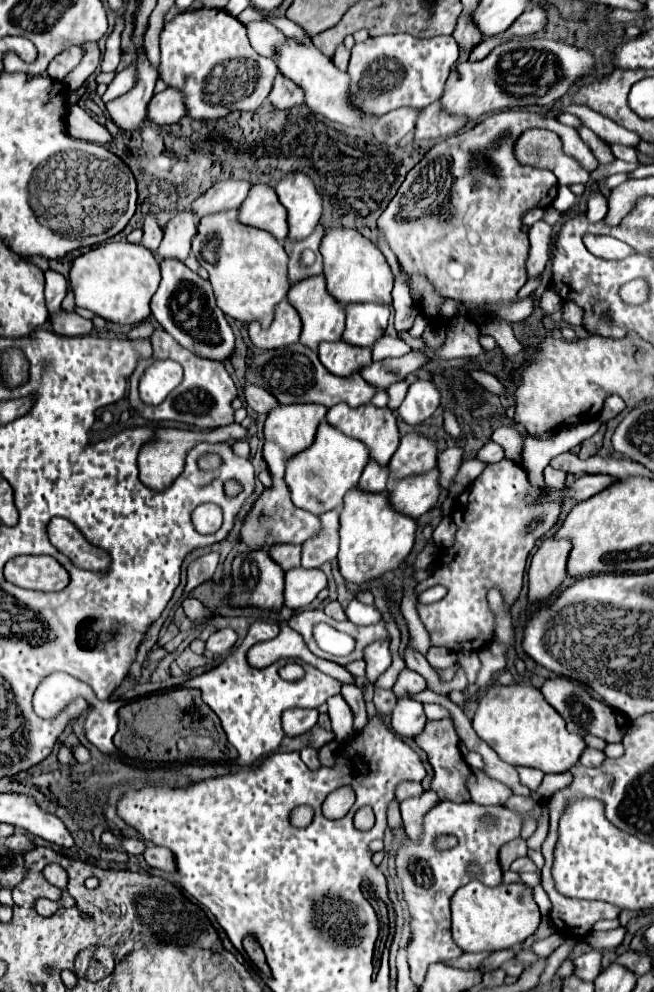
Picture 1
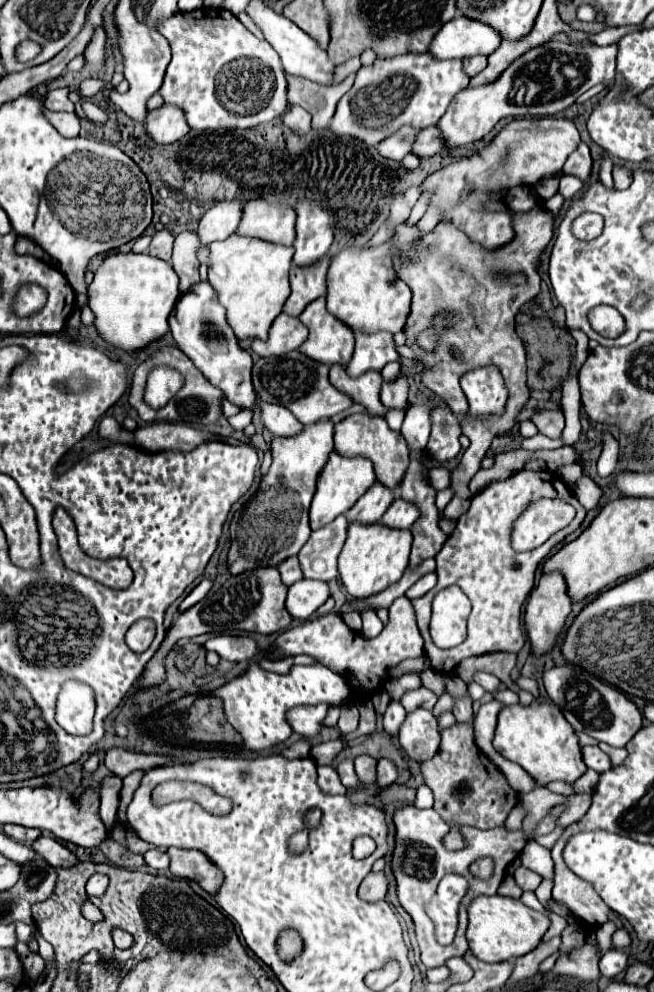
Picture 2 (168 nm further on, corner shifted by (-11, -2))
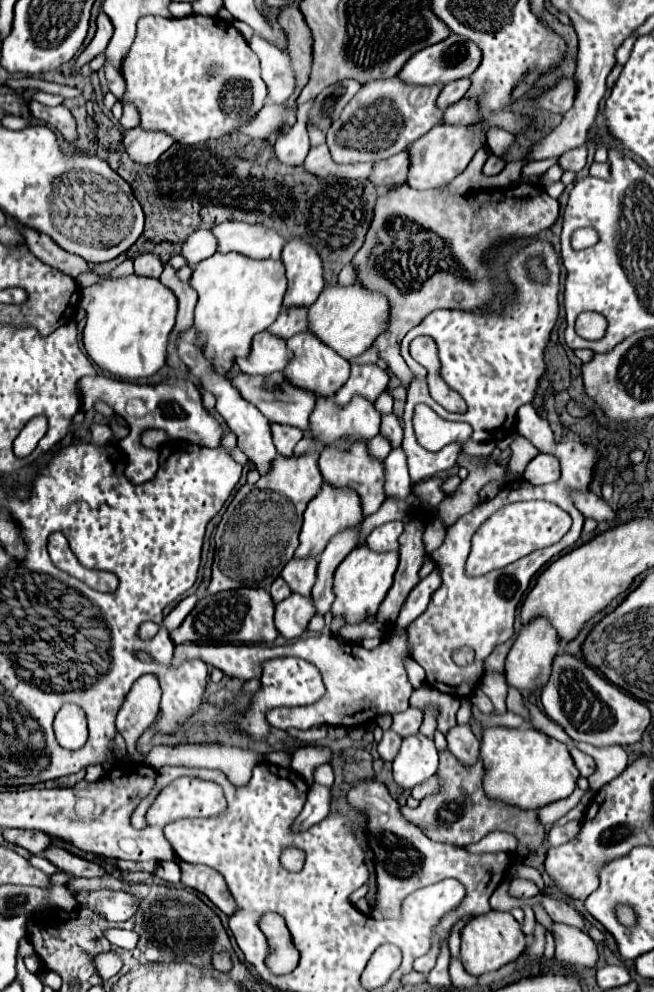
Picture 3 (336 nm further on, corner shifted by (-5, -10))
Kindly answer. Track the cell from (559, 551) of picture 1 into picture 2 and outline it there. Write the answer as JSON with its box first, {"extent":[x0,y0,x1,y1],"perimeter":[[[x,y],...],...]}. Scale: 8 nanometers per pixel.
{"extent":[524,570,572,654],"perimeter":[[[556,570],[554,572],[544,572],[536,590],[532,590],[532,594],[530,594],[530,600],[526,604],[526,614],[524,614],[526,634],[532,642],[534,654],[544,654],[554,646],[556,636],[564,628],[564,622],[570,614],[570,606],[572,606],[572,600],[568,596],[568,586],[564,582],[564,576]]]}

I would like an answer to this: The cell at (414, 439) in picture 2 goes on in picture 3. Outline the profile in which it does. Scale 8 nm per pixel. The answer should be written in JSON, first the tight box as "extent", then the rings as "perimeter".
{"extent":[384,448,412,500],"perimeter":[[[400,448],[392,450],[390,456],[384,460],[384,472],[386,472],[386,480],[384,480],[386,498],[404,500],[410,494],[412,484],[406,468],[406,454]]]}

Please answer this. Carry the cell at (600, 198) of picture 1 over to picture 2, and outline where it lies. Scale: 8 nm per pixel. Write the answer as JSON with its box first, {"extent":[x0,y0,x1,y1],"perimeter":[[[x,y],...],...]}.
{"extent":[600,154,614,190],"perimeter":[[[602,154],[602,170],[600,170],[600,182],[604,188],[612,190],[614,188],[614,180],[612,180],[612,160]]]}

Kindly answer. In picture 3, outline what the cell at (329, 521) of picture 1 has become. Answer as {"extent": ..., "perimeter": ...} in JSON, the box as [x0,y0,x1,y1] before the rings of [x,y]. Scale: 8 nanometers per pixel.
{"extent":[282,558,318,596],"perimeter":[[[292,558],[282,570],[282,578],[286,580],[292,592],[310,596],[310,588],[314,586],[316,566],[318,566],[318,558],[302,558],[302,560]]]}

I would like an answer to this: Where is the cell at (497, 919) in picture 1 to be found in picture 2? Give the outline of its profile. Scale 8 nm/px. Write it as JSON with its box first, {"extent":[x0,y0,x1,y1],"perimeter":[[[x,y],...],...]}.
{"extent":[466,896,550,962],"perimeter":[[[478,896],[468,906],[468,930],[466,938],[472,954],[482,962],[502,962],[528,954],[534,950],[546,930],[550,928],[550,918],[546,912],[536,912],[522,904],[520,900],[508,896]]]}

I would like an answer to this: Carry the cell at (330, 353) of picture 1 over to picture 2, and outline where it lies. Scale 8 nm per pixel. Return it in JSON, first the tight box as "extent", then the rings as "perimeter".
{"extent":[330,366,384,414],"perimeter":[[[332,366],[330,368],[330,382],[334,388],[346,392],[354,398],[354,402],[364,404],[368,414],[384,414],[384,406],[380,404],[380,384],[382,376],[378,370],[368,370],[362,376],[348,376],[344,366]]]}

